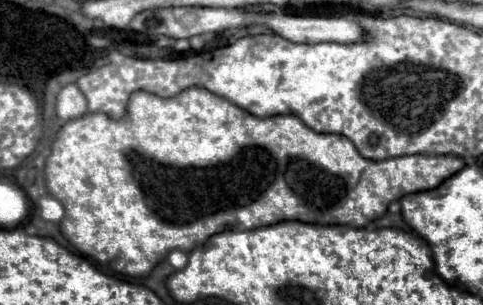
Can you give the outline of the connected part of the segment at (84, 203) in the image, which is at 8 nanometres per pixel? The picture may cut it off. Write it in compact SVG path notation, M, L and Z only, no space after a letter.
M189 87L187 91L181 91L175 97L159 97L151 95L149 91L135 91L127 103L127 115L123 119L111 119L109 115L103 113L87 113L81 115L79 119L71 119L61 129L55 133L55 141L51 147L51 155L45 161L45 181L47 181L47 191L61 201L65 207L65 215L59 223L61 233L67 237L67 241L83 253L83 257L109 265L113 271L129 277L147 277L151 269L173 249L181 251L191 251L199 243L207 241L213 233L219 233L223 229L255 229L255 227L265 227L273 225L277 221L285 219L299 219L305 223L319 223L319 225L351 225L351 227L365 227L369 219L383 215L387 205L395 199L399 199L405 193L417 193L417 191L427 191L435 189L441 181L463 169L463 159L453 157L453 155L403 155L403 157L391 157L383 161L369 161L359 155L359 197L349 197L353 179L357 179L357 149L355 145L343 137L343 135L325 135L325 133L315 133L311 131L301 119L295 115L273 115L273 117L255 117L241 107L229 103L227 99L203 89L203 87Z

